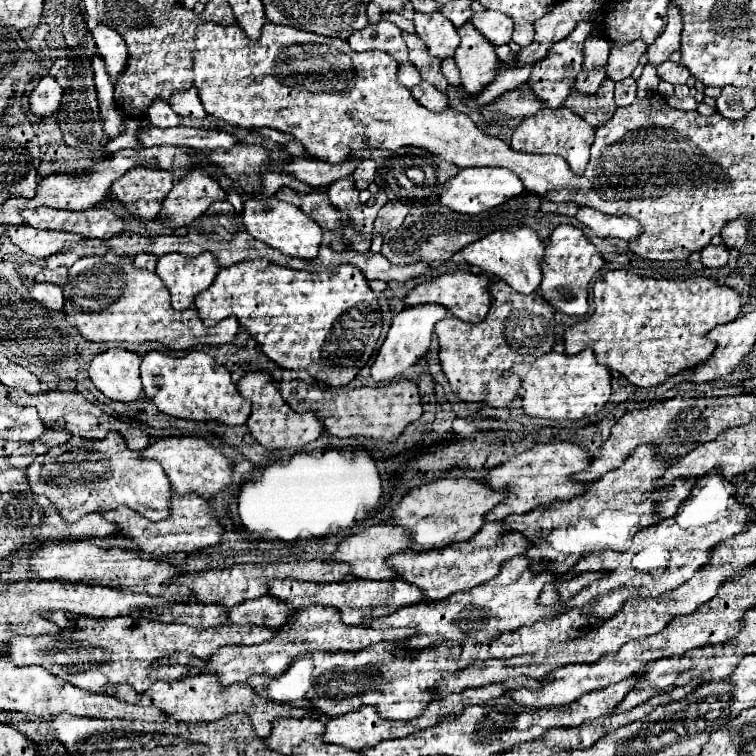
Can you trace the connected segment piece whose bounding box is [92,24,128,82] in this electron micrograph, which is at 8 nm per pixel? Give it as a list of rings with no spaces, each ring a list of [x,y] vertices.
[[[98,24],[92,30],[92,36],[96,40],[96,48],[100,56],[106,62],[106,70],[112,76],[112,82],[116,82],[116,76],[124,70],[124,64],[128,60],[128,50],[122,36],[116,30],[108,28],[106,24]]]

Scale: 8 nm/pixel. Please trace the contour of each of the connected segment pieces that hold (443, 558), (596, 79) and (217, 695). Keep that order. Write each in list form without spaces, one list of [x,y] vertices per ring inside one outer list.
[[[502,520],[486,522],[472,540],[460,542],[460,544],[448,544],[448,548],[434,548],[426,552],[398,552],[390,558],[392,568],[396,568],[396,574],[404,580],[410,580],[410,584],[416,584],[424,594],[426,600],[446,600],[448,596],[456,592],[466,592],[474,584],[484,584],[486,580],[492,580],[502,564],[514,556],[520,556],[532,548],[530,540],[518,534],[516,530],[504,532]]]
[[[606,66],[588,70],[588,72],[582,70],[580,76],[576,76],[576,86],[574,86],[574,90],[584,92],[584,94],[592,94],[592,92],[596,92],[596,88],[602,84],[604,78],[606,78]]]
[[[198,674],[198,676],[188,676],[184,680],[178,682],[154,682],[144,694],[134,692],[130,686],[118,686],[108,690],[108,694],[118,696],[120,700],[128,702],[128,704],[138,704],[138,706],[156,706],[160,710],[164,710],[170,718],[174,718],[176,722],[210,722],[210,720],[218,720],[220,716],[226,716],[230,712],[248,712],[256,734],[266,738],[270,736],[272,730],[272,722],[276,718],[306,718],[312,716],[312,712],[308,708],[294,708],[290,704],[280,704],[274,700],[264,700],[260,698],[250,684],[232,684],[232,686],[222,686],[218,674]]]

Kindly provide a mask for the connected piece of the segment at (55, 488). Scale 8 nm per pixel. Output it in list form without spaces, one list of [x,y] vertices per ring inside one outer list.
[[[108,432],[102,440],[76,438],[52,448],[26,470],[32,492],[48,496],[68,522],[76,522],[90,512],[106,512],[118,506],[128,506],[150,520],[164,520],[170,514],[172,488],[164,468],[156,460],[142,458],[126,446],[120,432]]]

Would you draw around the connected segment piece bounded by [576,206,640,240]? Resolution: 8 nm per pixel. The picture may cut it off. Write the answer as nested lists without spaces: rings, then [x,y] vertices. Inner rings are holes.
[[[584,206],[578,210],[576,218],[584,226],[588,226],[598,238],[612,236],[612,238],[632,240],[640,234],[640,224],[636,224],[636,220],[632,220],[630,216],[608,216],[594,208]]]

